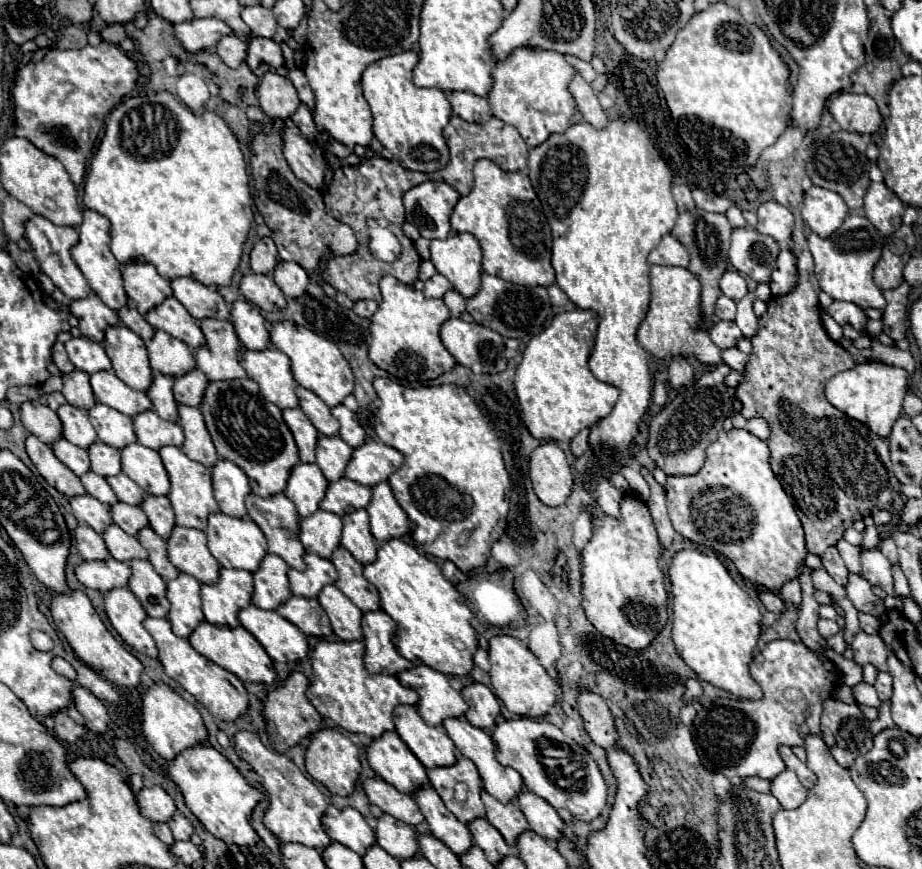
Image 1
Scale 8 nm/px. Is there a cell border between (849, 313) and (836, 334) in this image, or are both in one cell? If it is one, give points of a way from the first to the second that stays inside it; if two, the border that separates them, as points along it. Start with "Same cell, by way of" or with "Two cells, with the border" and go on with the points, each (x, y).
Two cells, with the border (826, 310), (827, 313), (843, 327)

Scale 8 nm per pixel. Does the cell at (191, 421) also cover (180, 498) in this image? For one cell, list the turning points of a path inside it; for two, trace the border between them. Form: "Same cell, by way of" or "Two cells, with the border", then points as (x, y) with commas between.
Two cells, with the border (181, 447), (181, 450), (183, 450), (183, 452), (191, 460), (195, 460), (195, 462), (203, 464), (203, 466), (206, 466), (207, 468), (211, 469)

